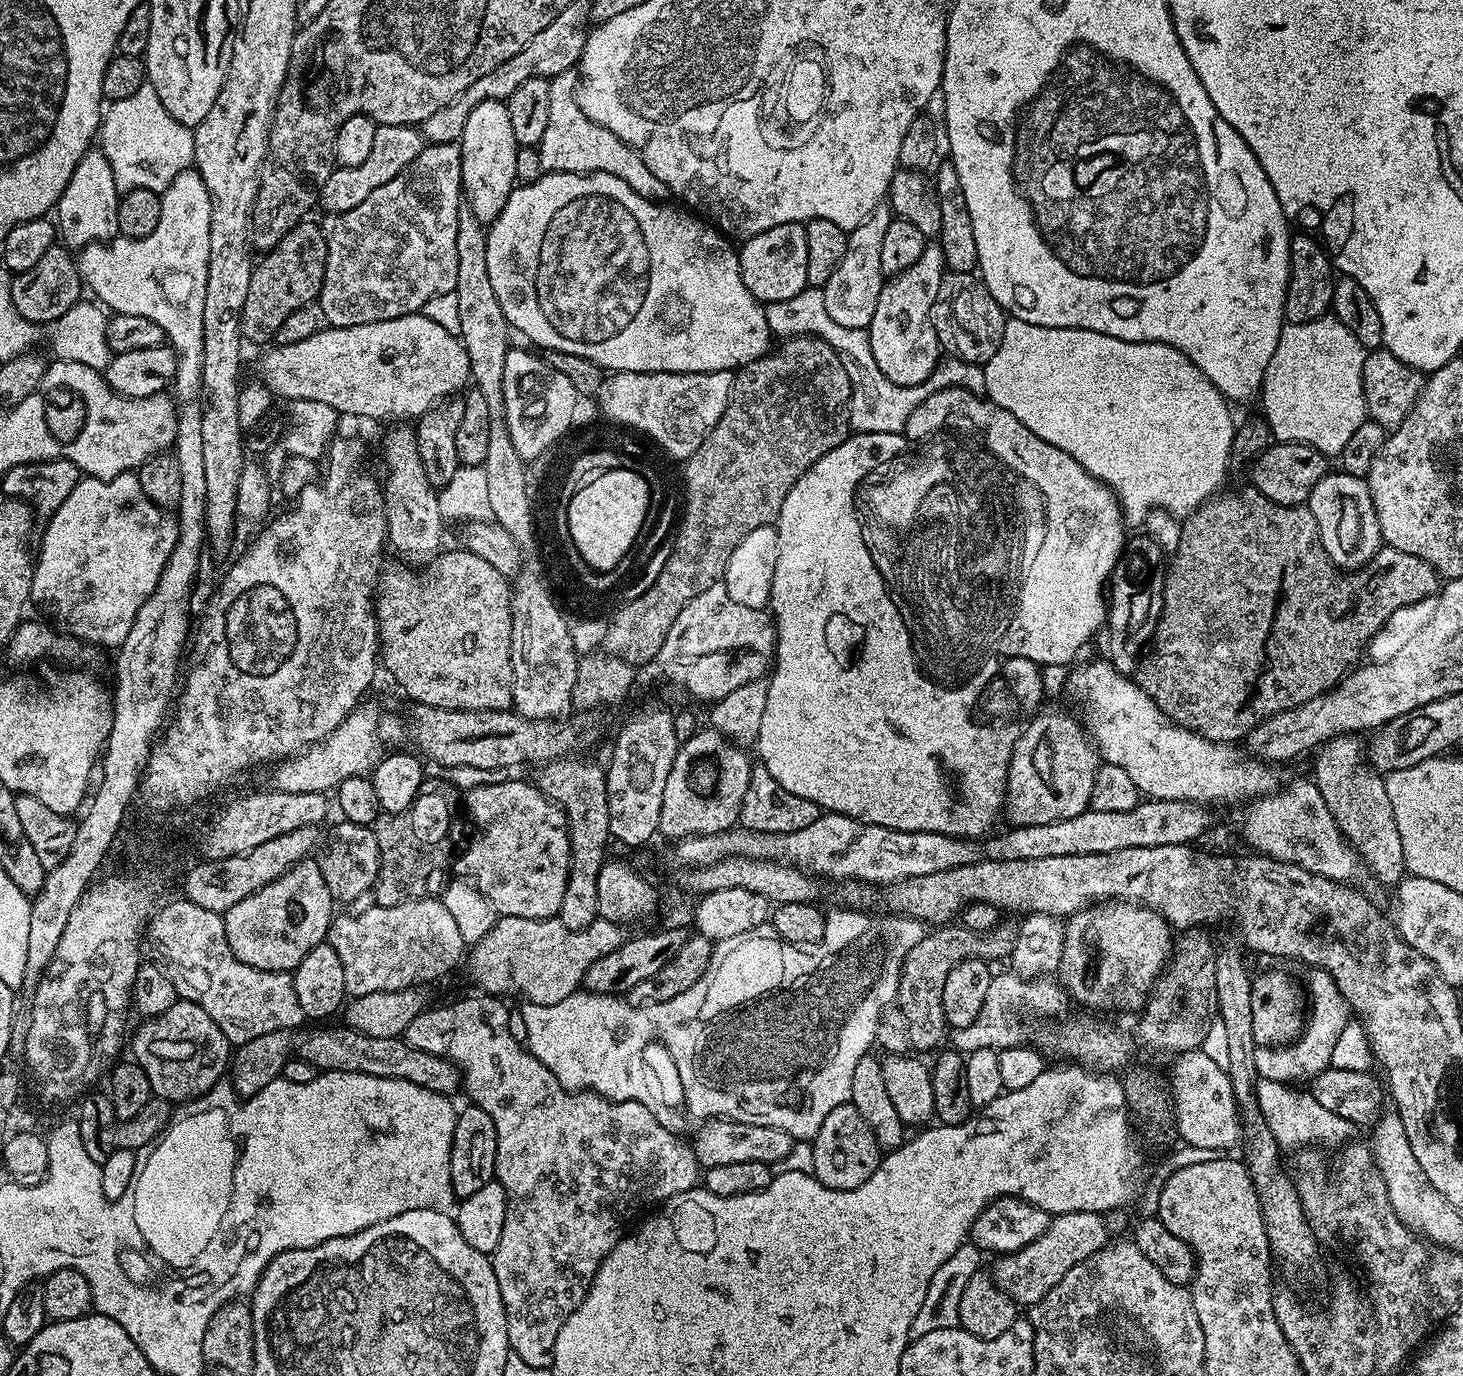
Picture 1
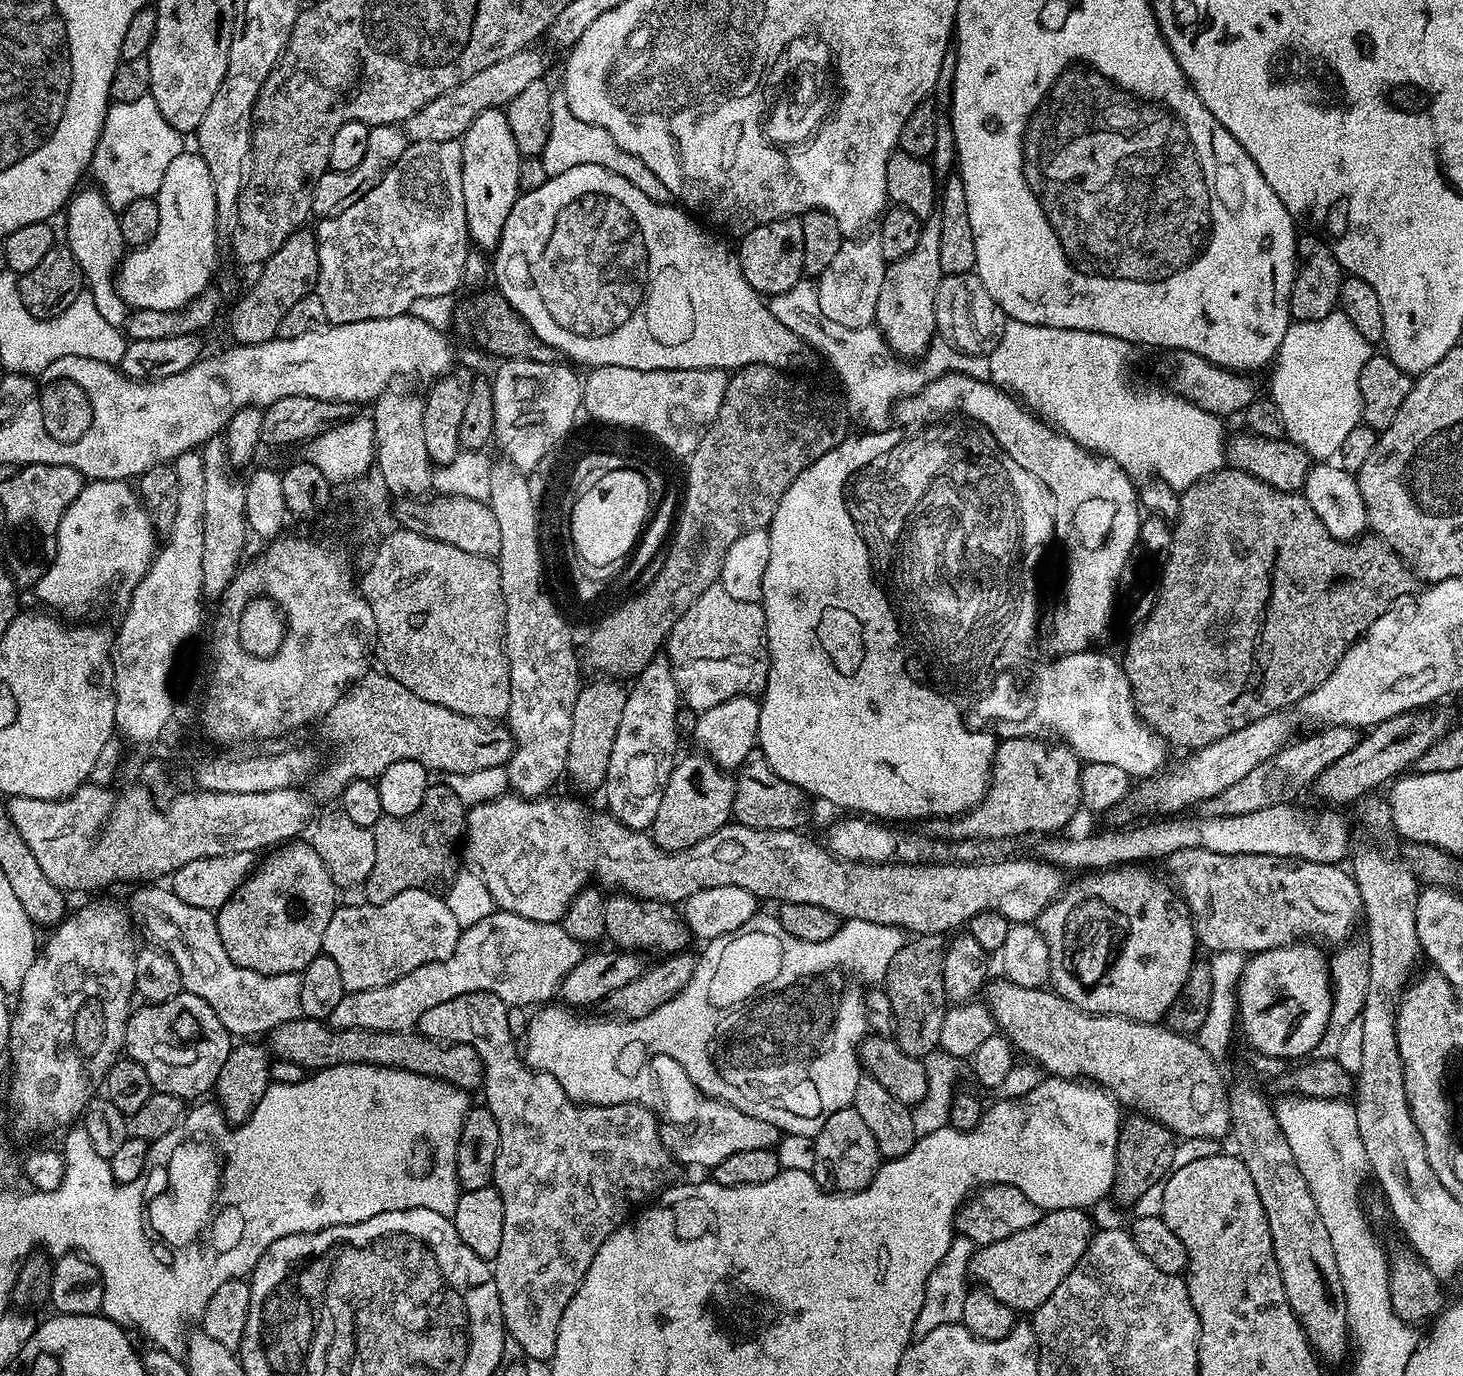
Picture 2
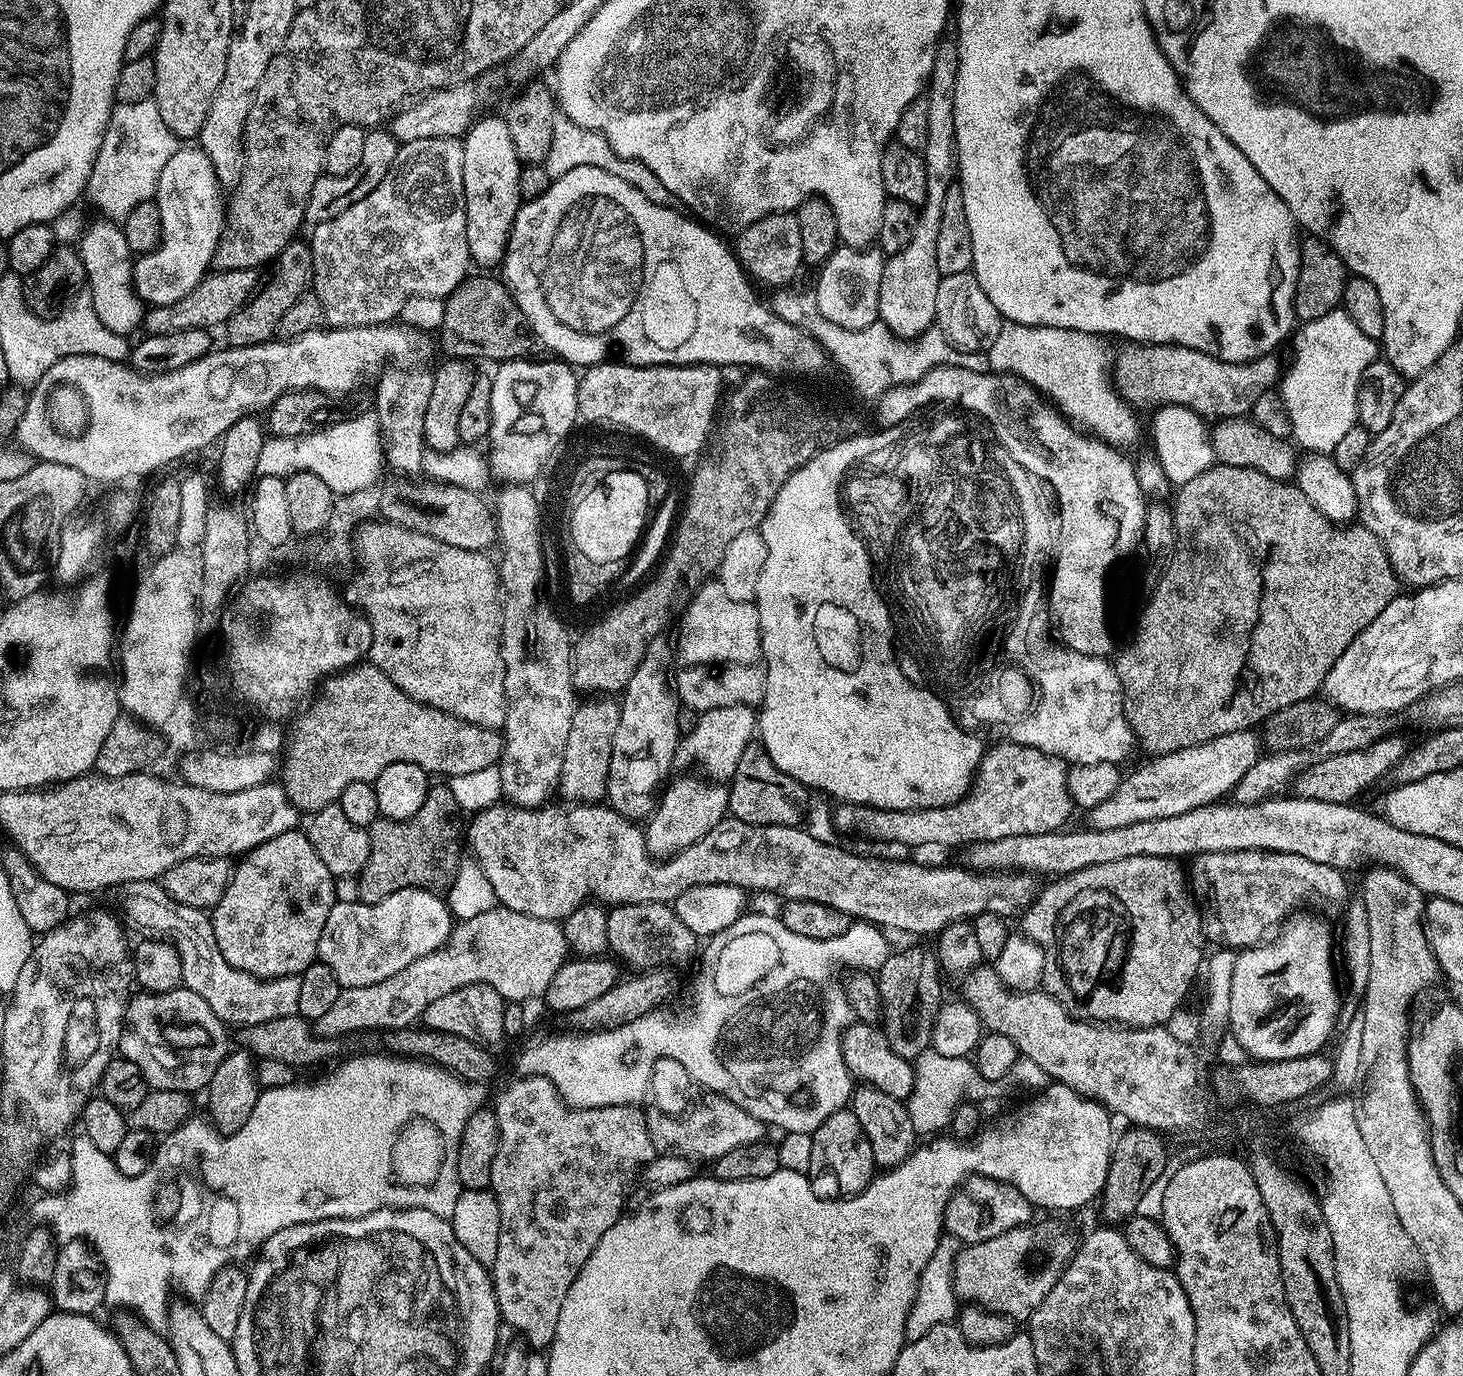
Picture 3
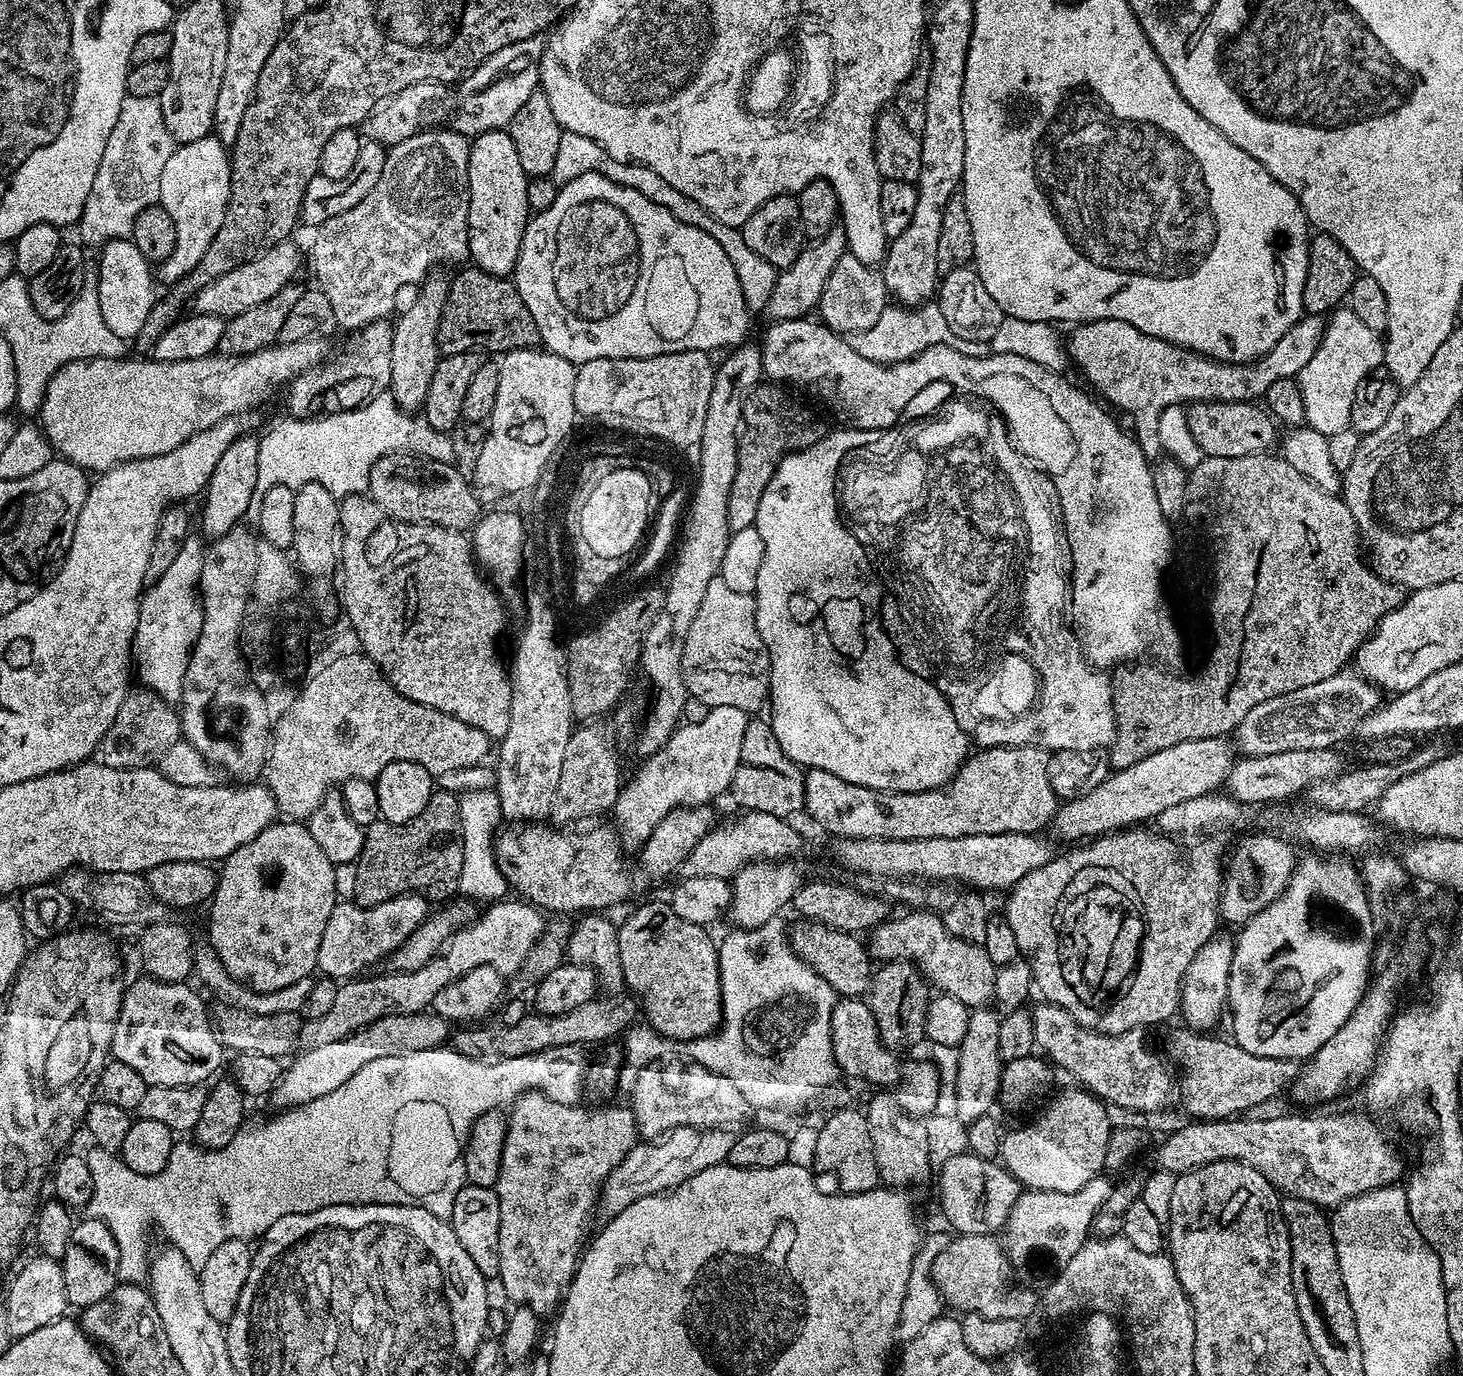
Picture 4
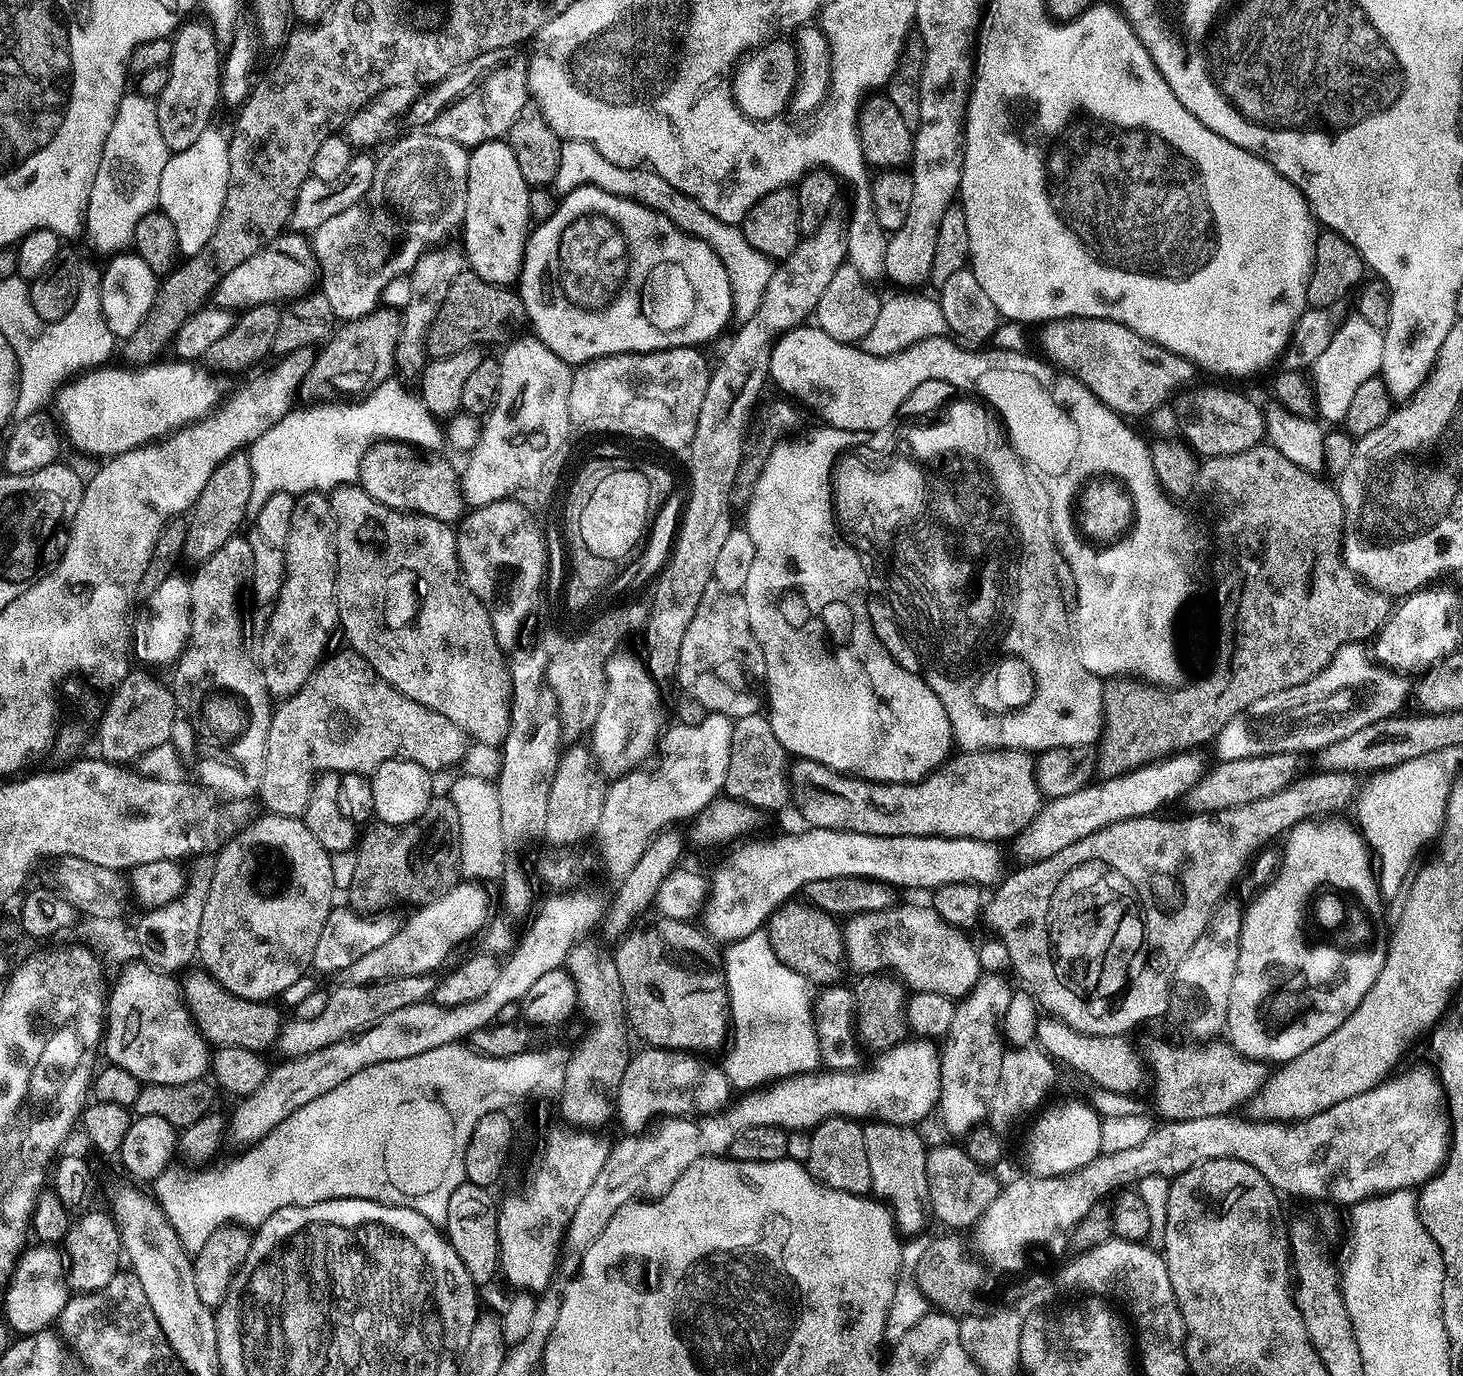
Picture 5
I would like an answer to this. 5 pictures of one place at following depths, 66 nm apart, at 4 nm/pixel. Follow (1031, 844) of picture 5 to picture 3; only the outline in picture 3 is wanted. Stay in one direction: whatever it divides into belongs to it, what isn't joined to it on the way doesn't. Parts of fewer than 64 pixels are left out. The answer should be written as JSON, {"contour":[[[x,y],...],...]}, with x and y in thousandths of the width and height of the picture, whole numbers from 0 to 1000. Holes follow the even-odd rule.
{"contour":[[[853,530],[852,531],[843,531],[843,533],[837,533],[833,536],[827,537],[826,539],[820,540],[819,542],[809,543],[808,545],[801,546],[800,548],[794,549],[784,553],[785,555],[779,557],[778,560],[771,562],[766,566],[766,568],[764,571],[764,574],[757,581],[755,581],[753,584],[751,584],[746,588],[744,588],[744,593],[745,593],[745,600],[748,602],[752,603],[760,603],[764,602],[766,600],[774,600],[775,597],[782,597],[782,597],[789,597],[790,594],[800,594],[803,593],[803,592],[809,592],[812,589],[818,588],[819,586],[823,586],[826,584],[832,584],[835,582],[837,578],[839,578],[844,573],[846,568],[848,567],[849,563],[852,563],[856,557],[857,554],[861,550],[861,538],[858,531]]]}

